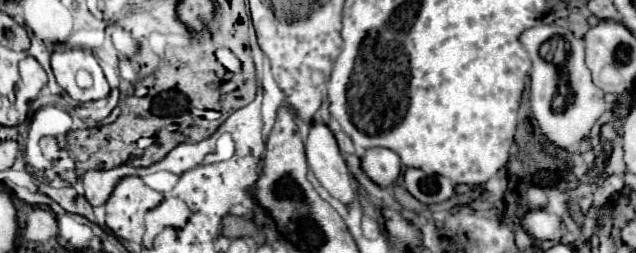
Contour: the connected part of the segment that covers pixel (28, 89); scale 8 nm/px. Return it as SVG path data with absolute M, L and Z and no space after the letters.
M25 56L19 62L19 72L21 72L21 86L17 88L17 108L25 112L25 108L29 108L39 90L47 84L47 74L41 68L41 64L31 56Z

